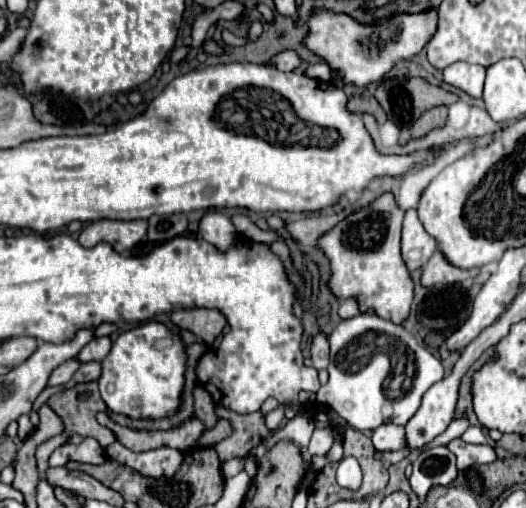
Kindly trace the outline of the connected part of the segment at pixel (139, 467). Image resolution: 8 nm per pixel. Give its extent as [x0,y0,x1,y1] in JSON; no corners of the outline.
[105,443,183,479]

